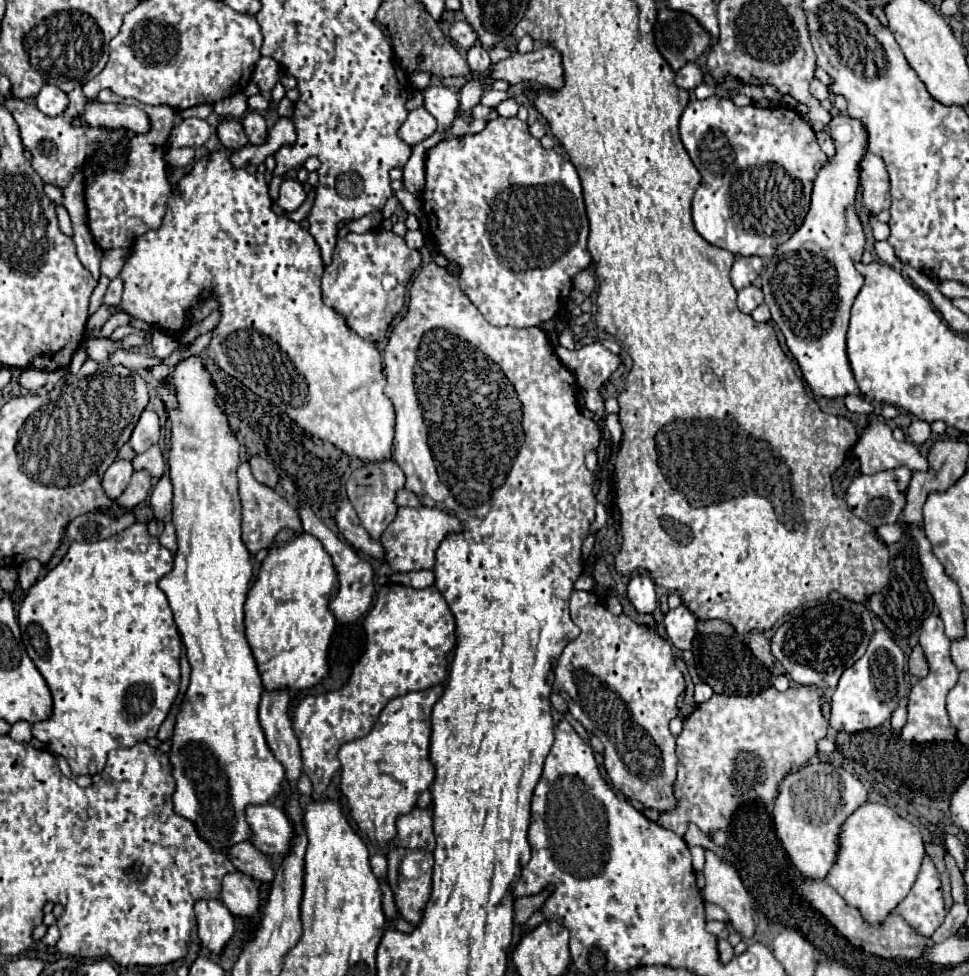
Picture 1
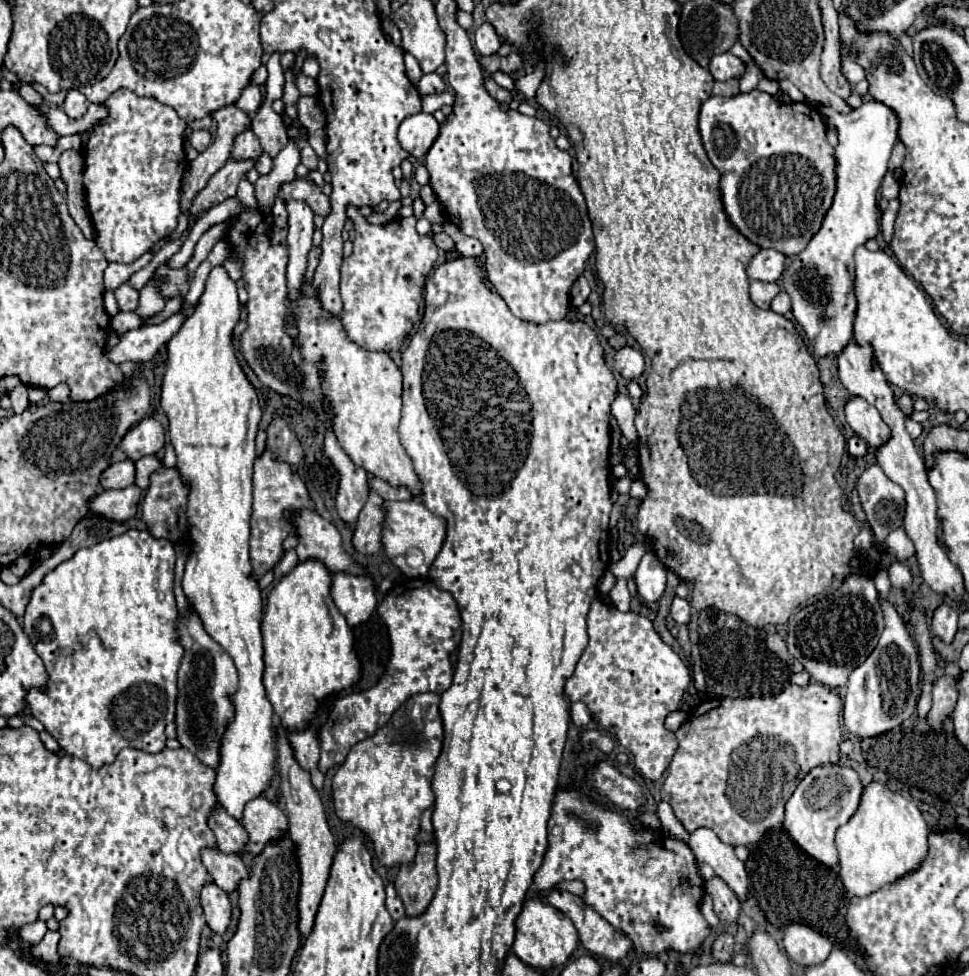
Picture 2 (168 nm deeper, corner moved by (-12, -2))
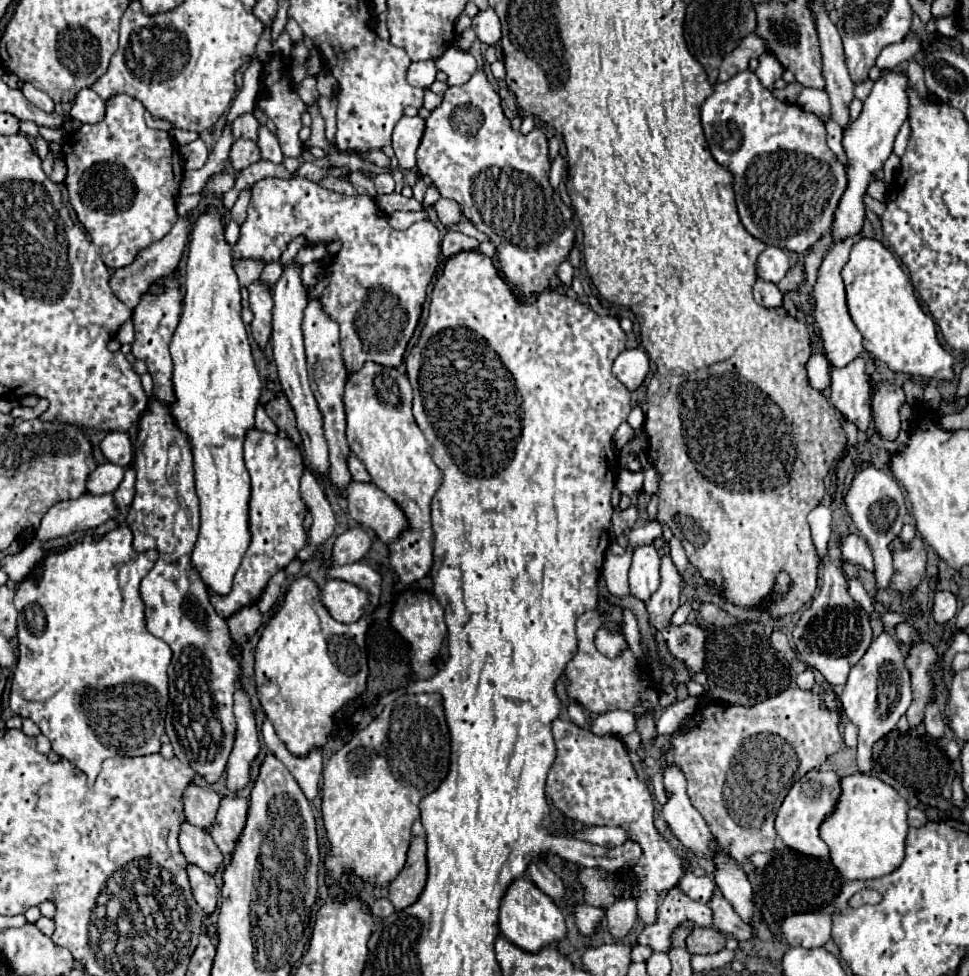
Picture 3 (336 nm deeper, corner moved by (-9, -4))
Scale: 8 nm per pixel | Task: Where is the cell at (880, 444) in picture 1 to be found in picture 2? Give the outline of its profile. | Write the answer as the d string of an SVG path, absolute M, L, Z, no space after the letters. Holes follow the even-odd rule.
M853 397L845 405L845 417L851 429L863 437L871 449L877 449L881 443L889 441L889 425L881 419L877 407L869 405L865 399Z

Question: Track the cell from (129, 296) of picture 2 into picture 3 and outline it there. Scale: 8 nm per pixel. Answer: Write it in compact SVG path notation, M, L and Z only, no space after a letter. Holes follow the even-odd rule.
M178 219L176 225L172 227L172 231L170 231L164 239L160 239L160 241L148 245L146 249L142 249L142 251L138 253L138 257L136 257L130 265L126 265L126 267L122 267L122 269L114 269L114 273L112 273L112 277L110 277L110 289L114 291L114 295L116 295L120 301L124 301L130 309L134 309L134 307L138 305L142 293L148 289L148 285L150 285L154 279L158 279L158 277L162 277L162 275L168 275L168 273L172 273L172 271L176 269L176 265L178 265L178 261L180 261L180 257L182 257L186 239L188 239L188 231L190 231L190 221L188 221L188 219Z

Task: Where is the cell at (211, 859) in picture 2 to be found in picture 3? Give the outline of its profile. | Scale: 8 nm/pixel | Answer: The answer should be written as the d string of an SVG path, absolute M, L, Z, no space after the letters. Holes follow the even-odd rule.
M184 821L178 833L178 843L188 863L198 865L202 871L210 875L216 873L218 865L222 863L222 853L204 829L198 829L188 821Z

